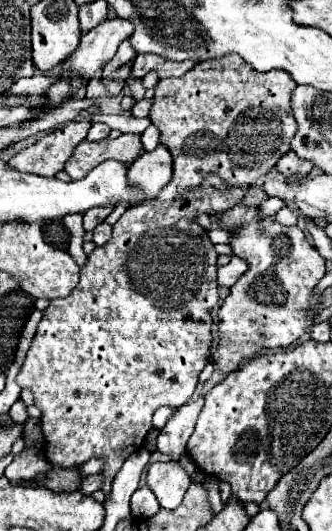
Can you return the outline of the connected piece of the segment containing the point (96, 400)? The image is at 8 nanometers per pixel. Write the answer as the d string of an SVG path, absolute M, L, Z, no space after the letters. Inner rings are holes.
M230 53L226 57L214 59L214 61L204 61L200 63L198 69L192 69L190 73L178 77L178 79L160 79L154 87L154 97L152 97L152 109L150 109L150 121L158 127L160 131L160 143L170 151L172 159L174 159L174 173L170 183L160 191L160 195L156 197L156 201L150 203L140 203L130 207L114 225L114 233L112 239L102 245L96 247L90 255L88 255L88 263L82 267L80 273L80 283L76 285L76 289L64 297L64 299L54 299L50 303L50 307L44 311L42 321L38 323L38 331L32 339L30 351L26 355L26 361L16 377L16 381L22 387L30 387L36 399L36 405L42 409L42 431L44 437L48 441L46 445L46 457L52 465L60 465L60 467L76 467L82 465L84 461L92 459L92 457L102 457L106 462L100 471L104 474L104 484L101 487L106 497L110 497L112 491L112 481L116 477L116 473L120 471L122 463L126 461L126 457L130 457L130 453L138 451L144 443L144 437L148 435L148 431L152 429L152 415L158 407L168 405L168 407L182 407L194 393L196 385L198 385L198 375L202 373L206 361L208 361L208 349L210 349L210 339L212 339L212 309L218 303L218 283L216 283L216 251L214 245L210 243L206 231L194 221L194 217L198 213L208 213L214 215L218 211L226 211L234 205L238 205L244 199L244 193L248 193L250 189L258 187L262 183L262 177L278 163L278 159L282 155L286 155L290 151L290 141L296 135L296 119L292 115L292 107L290 107L290 93L294 91L296 81L290 77L290 73L282 71L282 69L274 69L274 71L266 71L260 73L254 67L250 67L246 61L242 61L236 53ZM206 173L214 173L218 175L228 187L232 187L230 191L200 191L200 185L206 177Z

